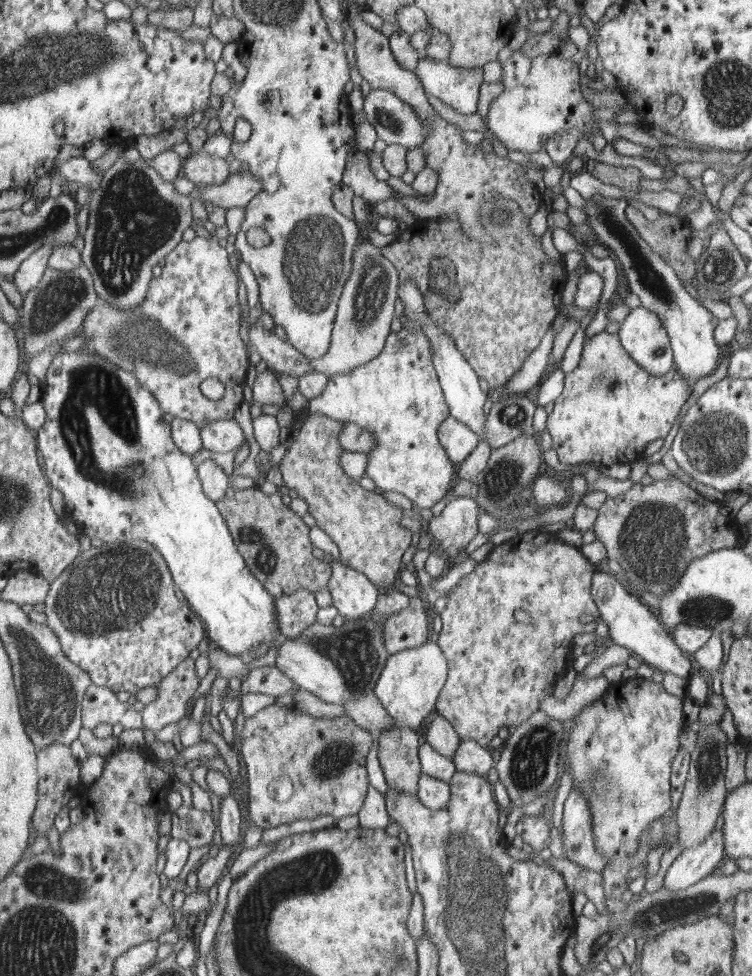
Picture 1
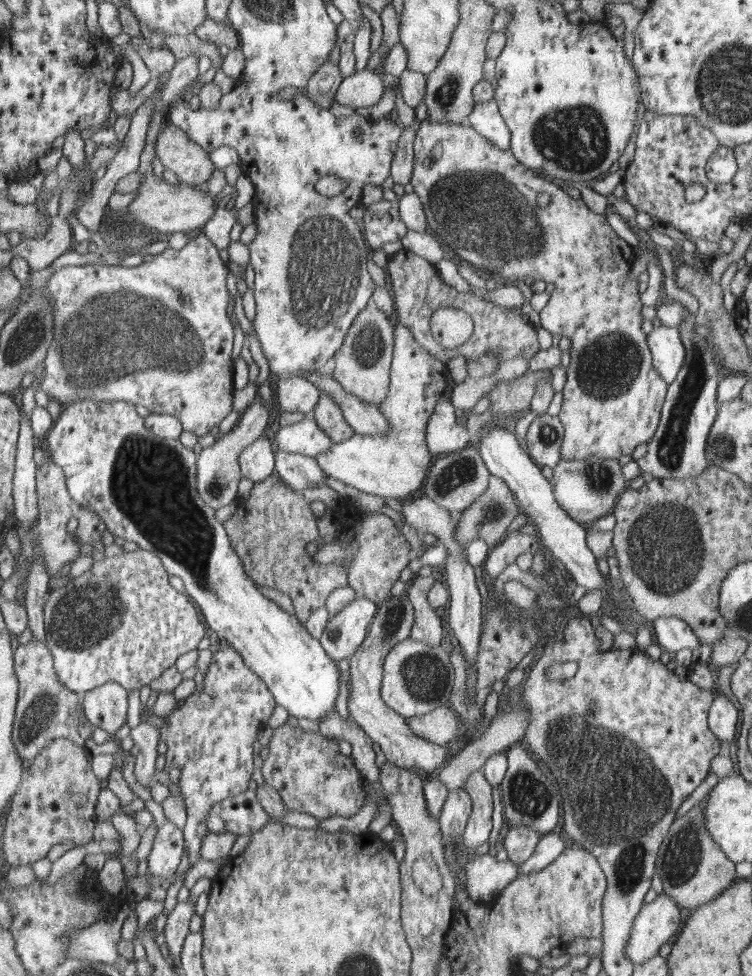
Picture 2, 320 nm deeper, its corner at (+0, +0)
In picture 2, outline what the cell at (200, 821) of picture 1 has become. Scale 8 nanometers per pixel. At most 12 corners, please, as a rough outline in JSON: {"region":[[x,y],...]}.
{"region":[[254,782],[242,794],[215,804],[208,830],[250,835],[264,828],[268,813]]}

